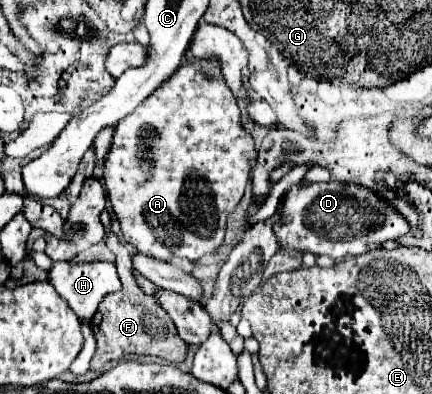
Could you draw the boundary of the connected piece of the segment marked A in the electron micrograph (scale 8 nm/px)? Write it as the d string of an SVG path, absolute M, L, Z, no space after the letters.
M194 61L190 65L184 65L180 67L166 83L162 83L146 101L142 101L142 105L138 105L138 109L134 109L134 113L126 115L126 119L122 119L118 125L116 125L116 131L114 131L114 139L112 139L112 147L110 147L110 153L106 157L106 163L104 163L104 173L102 173L102 179L104 179L104 187L106 187L106 193L108 193L108 199L112 203L112 209L120 221L120 227L122 227L122 235L124 239L134 245L138 249L138 253L142 255L148 255L148 257L154 257L154 259L164 259L164 261L170 261L172 257L184 257L188 261L198 261L202 255L206 253L212 253L216 251L222 241L224 241L224 233L226 233L226 219L228 215L236 209L236 205L240 203L242 195L244 195L244 189L246 189L246 183L250 179L250 173L252 173L252 161L256 161L258 157L258 151L254 147L254 139L252 135L240 125L240 109L238 109L238 103L234 99L234 95L230 93L224 77L220 75L220 69L216 63L202 63L202 61Z

